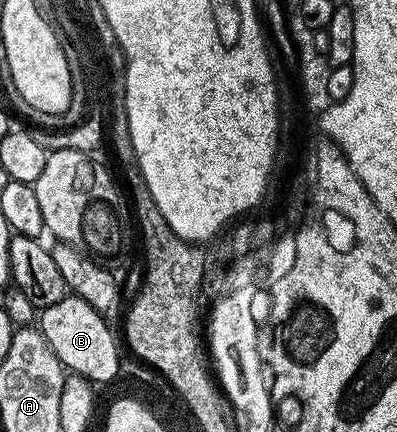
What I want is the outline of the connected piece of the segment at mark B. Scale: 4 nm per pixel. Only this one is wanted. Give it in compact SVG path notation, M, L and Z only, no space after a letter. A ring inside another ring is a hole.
M66 296L58 304L43 307L38 314L38 329L64 365L65 371L81 374L93 384L112 382L120 374L121 351L116 351L116 338L108 327L109 319L99 314L86 300Z

